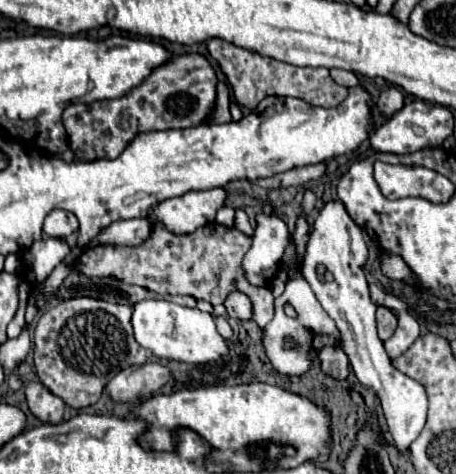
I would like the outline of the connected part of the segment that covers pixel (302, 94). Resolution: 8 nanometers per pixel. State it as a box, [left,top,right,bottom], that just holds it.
[208,38,346,110]

